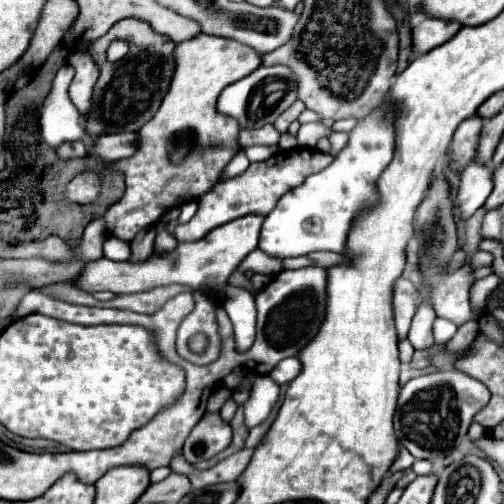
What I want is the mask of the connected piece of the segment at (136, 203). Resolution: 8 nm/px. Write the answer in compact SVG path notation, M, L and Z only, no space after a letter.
M198 34L186 42L180 42L174 48L174 78L170 82L170 90L166 92L166 98L162 100L154 118L146 122L142 130L136 132L138 134L136 152L130 158L122 158L106 166L106 172L122 172L126 176L126 194L103 216L108 236L116 236L124 242L132 242L140 230L156 224L164 212L178 206L180 202L186 204L188 200L200 198L206 190L210 190L218 182L222 168L240 150L238 146L240 126L234 118L226 118L218 114L216 100L228 84L244 78L246 74L254 72L258 66L260 66L260 56L250 46L244 46L228 38Z

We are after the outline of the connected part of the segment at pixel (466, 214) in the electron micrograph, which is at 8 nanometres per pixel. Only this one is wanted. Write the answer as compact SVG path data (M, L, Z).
M470 162L460 174L456 206L460 218L470 218L492 192L492 170L478 162Z

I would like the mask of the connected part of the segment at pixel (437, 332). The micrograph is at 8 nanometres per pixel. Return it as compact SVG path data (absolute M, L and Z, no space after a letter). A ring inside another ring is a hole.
M436 318L436 322L434 322L434 342L440 346L440 344L446 344L454 334L456 334L456 326L452 324L452 322L448 322L448 320L440 320L440 318Z

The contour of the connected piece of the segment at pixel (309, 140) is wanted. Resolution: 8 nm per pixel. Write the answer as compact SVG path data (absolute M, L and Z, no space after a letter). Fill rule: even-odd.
M318 122L316 124L302 124L296 134L296 140L298 140L300 148L314 148L322 136L330 136L330 134L332 134L332 130L324 128Z

